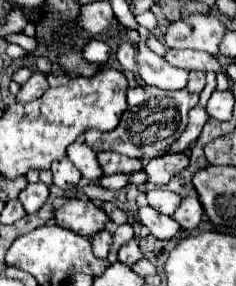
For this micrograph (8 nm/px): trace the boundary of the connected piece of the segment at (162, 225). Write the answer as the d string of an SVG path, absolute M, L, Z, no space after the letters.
M150 206L140 208L138 218L150 230L150 234L158 240L172 240L180 234L180 224L178 222L174 222L170 216L164 216L164 214L156 212Z

